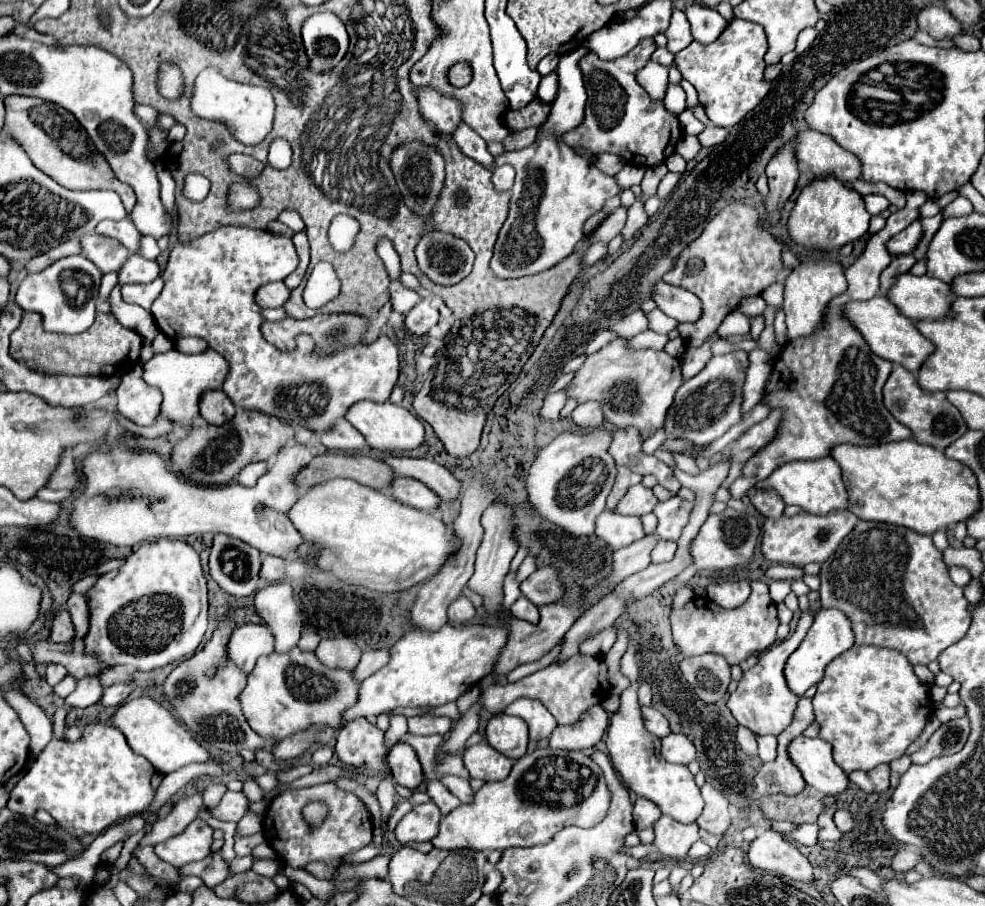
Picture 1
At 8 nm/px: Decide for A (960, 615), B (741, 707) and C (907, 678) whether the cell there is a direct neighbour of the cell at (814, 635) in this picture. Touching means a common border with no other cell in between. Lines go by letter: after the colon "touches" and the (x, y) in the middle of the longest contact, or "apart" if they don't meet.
A: touches (847, 620)
B: touches (790, 655)
C: touches (830, 662)

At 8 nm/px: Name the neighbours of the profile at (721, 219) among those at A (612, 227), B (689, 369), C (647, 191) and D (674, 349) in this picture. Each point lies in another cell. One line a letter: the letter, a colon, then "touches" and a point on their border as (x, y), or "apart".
A: apart
B: touches (702, 344)
C: apart
D: touches (683, 341)

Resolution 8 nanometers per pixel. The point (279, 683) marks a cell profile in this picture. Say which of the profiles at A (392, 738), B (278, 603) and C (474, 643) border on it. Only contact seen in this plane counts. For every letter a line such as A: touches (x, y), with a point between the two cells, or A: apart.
A: apart
B: touches (286, 652)
C: touches (351, 703)

